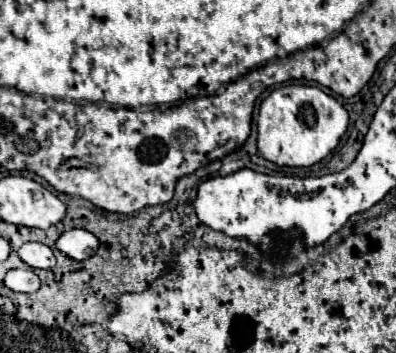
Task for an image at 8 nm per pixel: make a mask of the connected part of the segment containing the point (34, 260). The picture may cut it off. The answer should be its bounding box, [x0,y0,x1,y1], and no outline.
[18,242,56,270]

